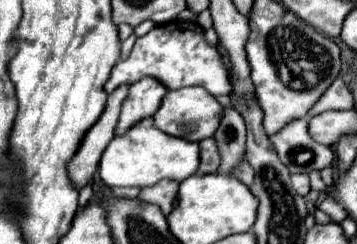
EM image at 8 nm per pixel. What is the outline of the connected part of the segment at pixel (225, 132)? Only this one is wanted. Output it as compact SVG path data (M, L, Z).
M233 108L223 110L221 126L215 132L215 140L221 152L221 174L231 174L231 168L239 166L239 162L245 160L245 122L239 112Z

